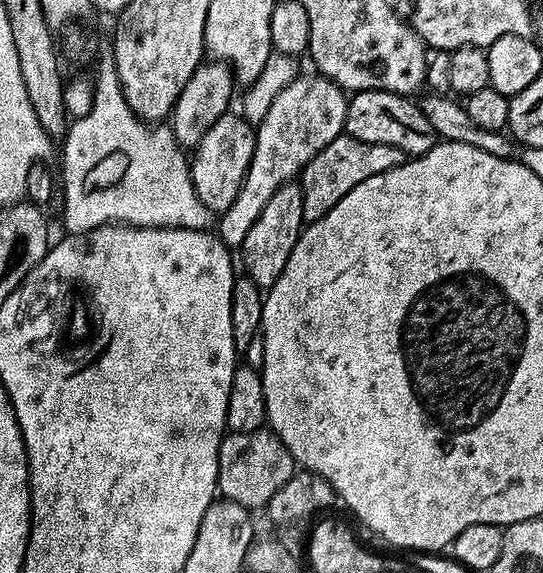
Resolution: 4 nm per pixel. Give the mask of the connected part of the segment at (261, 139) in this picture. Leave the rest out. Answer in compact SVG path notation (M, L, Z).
M312 75L296 76L288 86L278 93L270 105L268 113L255 128L254 155L251 157L246 177L243 178L242 189L238 191L238 197L234 199L229 209L221 212L216 225L217 236L230 249L239 248L239 245L245 240L250 226L254 225L258 214L262 213L262 209L266 207L267 202L281 185L293 180L299 174L300 169L308 164L334 137L343 134L345 114L348 112L348 99L345 92L324 76Z

